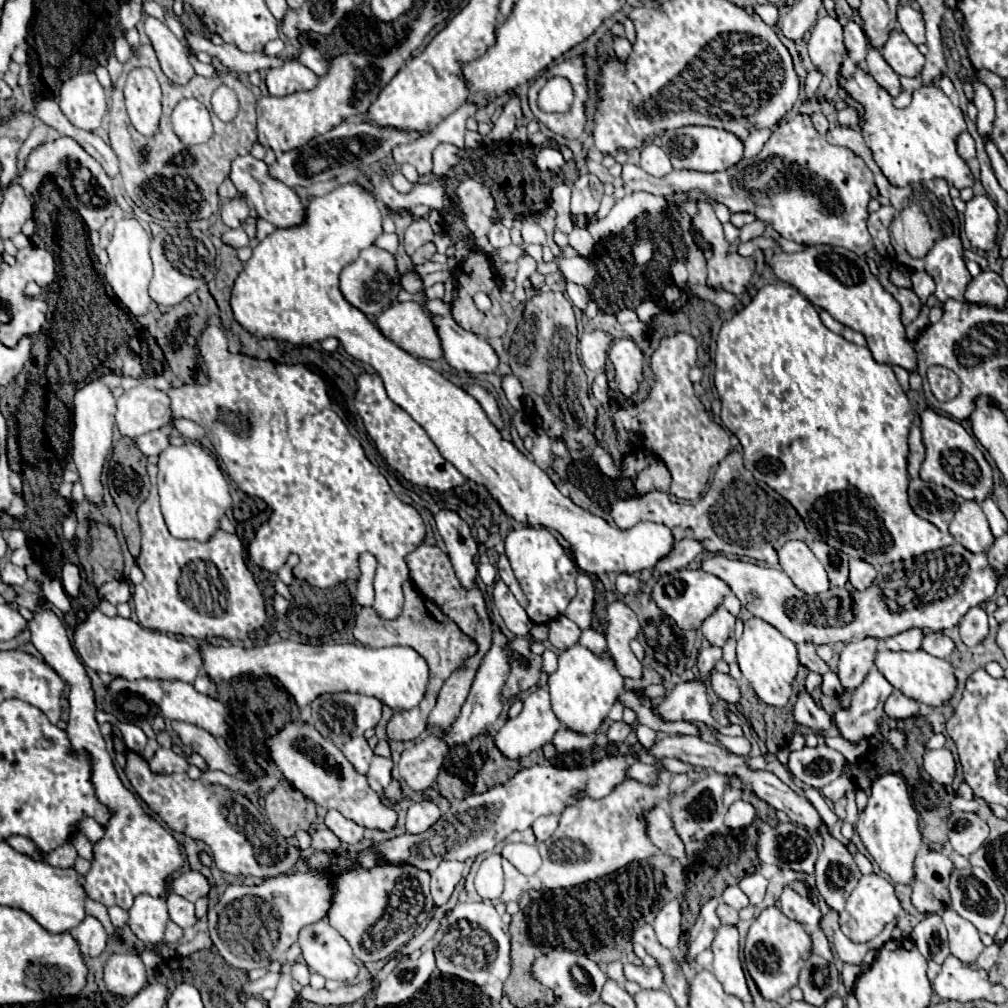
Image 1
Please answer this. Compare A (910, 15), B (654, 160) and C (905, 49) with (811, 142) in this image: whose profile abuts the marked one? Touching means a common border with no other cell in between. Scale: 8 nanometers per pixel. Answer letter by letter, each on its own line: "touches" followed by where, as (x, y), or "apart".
A: apart
B: touches (652, 174)
C: apart

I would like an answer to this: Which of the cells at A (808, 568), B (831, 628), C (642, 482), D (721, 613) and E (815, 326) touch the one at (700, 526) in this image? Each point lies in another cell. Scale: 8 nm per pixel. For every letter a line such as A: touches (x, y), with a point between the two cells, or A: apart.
A: touches (784, 544)
B: touches (725, 555)
C: touches (652, 491)
D: apart
E: touches (774, 490)

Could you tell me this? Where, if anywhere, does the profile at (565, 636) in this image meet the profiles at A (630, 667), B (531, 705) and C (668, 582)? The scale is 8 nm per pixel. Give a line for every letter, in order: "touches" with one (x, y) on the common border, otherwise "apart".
A: apart
B: apart
C: apart

